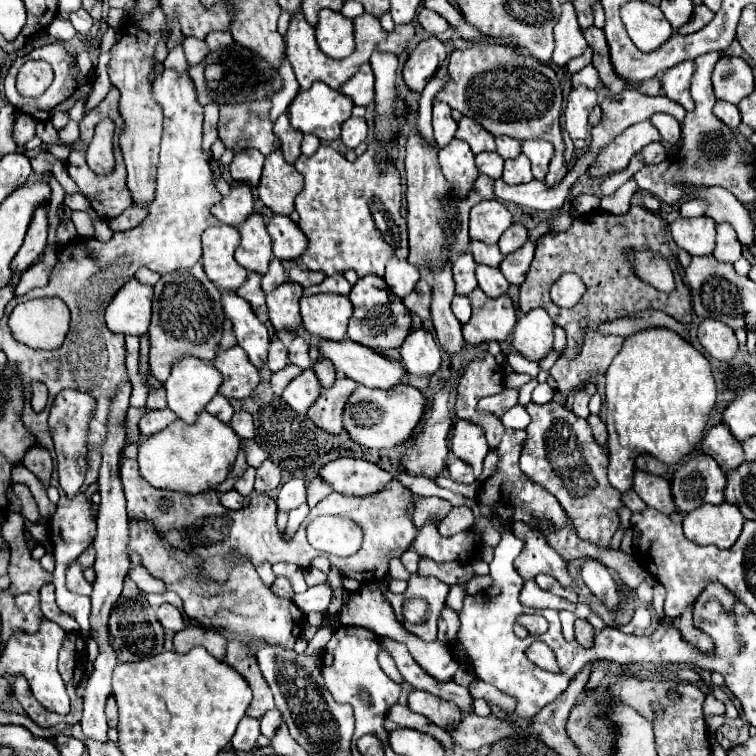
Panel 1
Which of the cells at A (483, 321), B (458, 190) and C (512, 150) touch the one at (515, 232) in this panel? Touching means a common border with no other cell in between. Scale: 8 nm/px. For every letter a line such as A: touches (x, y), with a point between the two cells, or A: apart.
A: apart
B: apart
C: apart

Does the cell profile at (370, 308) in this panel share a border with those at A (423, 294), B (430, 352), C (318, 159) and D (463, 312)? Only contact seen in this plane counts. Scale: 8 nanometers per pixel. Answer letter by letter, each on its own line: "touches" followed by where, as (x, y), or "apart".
A: touches (405, 306)
B: touches (404, 339)
C: touches (372, 274)
D: apart

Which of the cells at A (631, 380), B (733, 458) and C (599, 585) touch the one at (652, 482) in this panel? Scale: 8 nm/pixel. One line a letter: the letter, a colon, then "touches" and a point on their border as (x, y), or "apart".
A: touches (633, 479)
B: apart
C: apart

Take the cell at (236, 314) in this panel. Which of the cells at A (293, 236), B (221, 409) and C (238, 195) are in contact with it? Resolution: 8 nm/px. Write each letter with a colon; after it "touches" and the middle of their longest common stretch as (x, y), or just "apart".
A: apart
B: apart
C: apart

